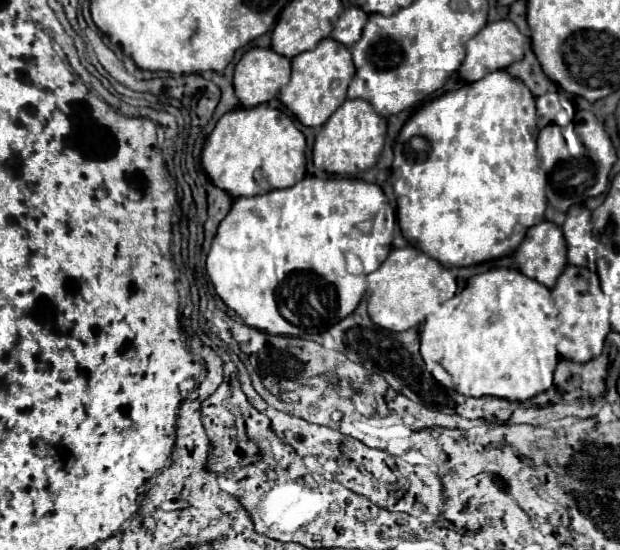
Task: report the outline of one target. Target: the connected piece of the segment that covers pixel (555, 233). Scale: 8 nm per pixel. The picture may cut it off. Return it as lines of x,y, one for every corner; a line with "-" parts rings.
550,221
530,227
514,253
514,261
526,277
552,289
566,267
566,243
560,227

